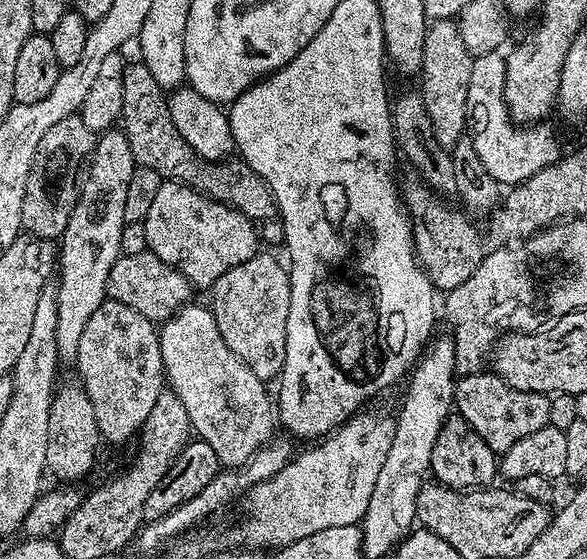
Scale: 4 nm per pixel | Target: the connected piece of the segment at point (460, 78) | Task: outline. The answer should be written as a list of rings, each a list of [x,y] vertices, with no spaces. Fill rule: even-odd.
[[[453,18],[436,19],[427,26],[424,49],[420,56],[420,90],[424,109],[428,109],[428,117],[440,147],[453,149],[467,130],[470,70],[473,64],[472,53],[464,45],[458,24]]]

